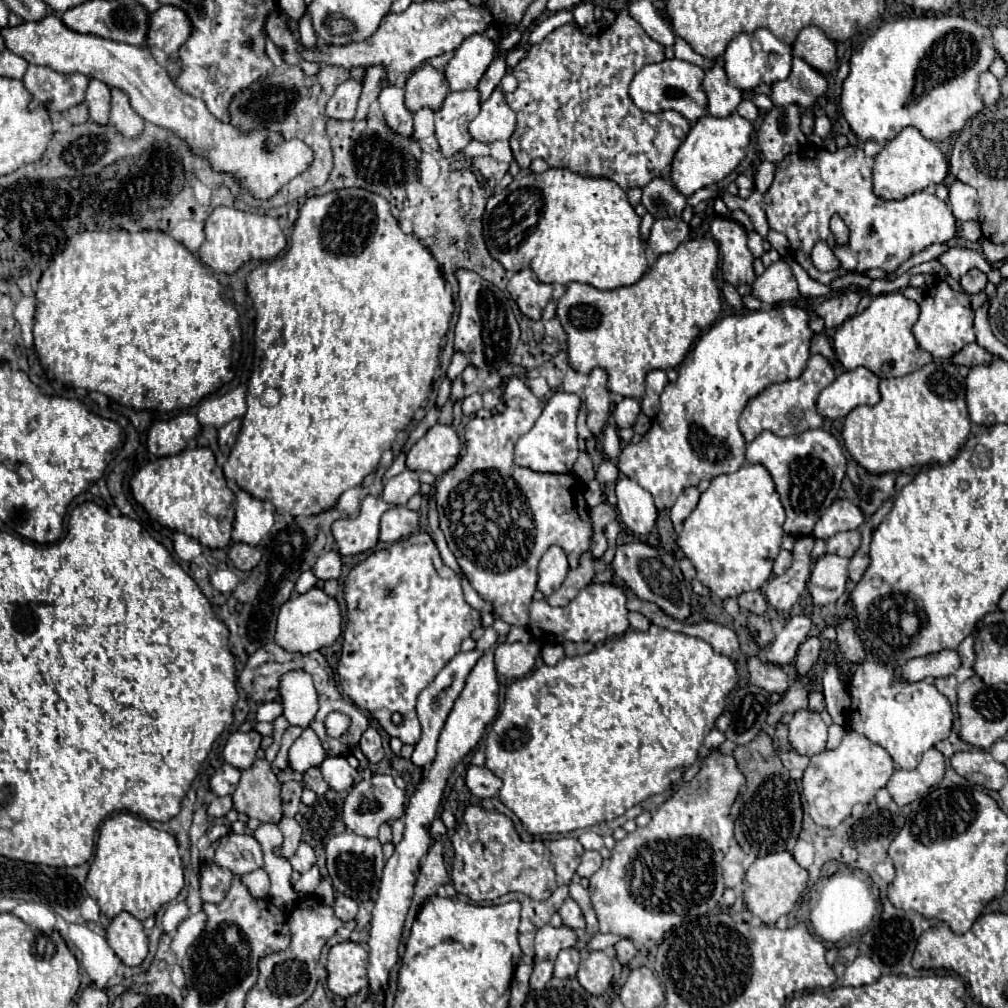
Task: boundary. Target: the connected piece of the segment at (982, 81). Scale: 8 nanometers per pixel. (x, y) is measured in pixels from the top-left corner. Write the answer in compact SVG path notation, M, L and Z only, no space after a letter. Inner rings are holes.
M989 70L985 74L981 74L981 78L979 78L979 94L981 94L981 100L985 102L987 110L993 110L1001 98L999 80Z

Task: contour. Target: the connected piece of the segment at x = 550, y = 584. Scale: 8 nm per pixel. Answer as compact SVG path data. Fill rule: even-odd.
M551 546L539 562L537 590L541 590L545 596L551 596L563 584L567 572L569 572L569 564L567 564L563 548Z

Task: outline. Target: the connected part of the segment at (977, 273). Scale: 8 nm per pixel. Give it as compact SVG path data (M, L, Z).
M977 268L969 270L961 278L961 286L963 286L963 290L965 290L967 296L975 296L975 294L983 292L985 290L985 284L987 284L987 276L981 270L977 270Z

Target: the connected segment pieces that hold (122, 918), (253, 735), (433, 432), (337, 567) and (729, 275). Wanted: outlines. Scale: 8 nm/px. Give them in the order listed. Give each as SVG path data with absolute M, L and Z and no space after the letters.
M121 912L111 920L107 928L107 940L111 938L113 952L125 966L139 966L147 956L147 936L143 924L129 912Z
M249 730L249 732L233 732L223 748L223 758L225 762L229 762L231 766L239 768L239 770L247 770L257 756L257 750L261 748L261 734L257 734L257 730Z
M435 424L409 450L407 468L415 472L427 470L435 476L441 476L457 462L459 452L461 452L461 440L457 432L451 426Z
M331 550L327 554L321 554L321 558L317 558L317 564L313 566L313 572L321 580L331 580L331 578L341 576L341 566L343 566L341 554L337 554L337 550Z
M717 216L711 224L713 238L723 252L723 276L725 282L731 286L741 284L753 284L755 272L753 272L753 256L747 248L747 232L743 226L739 226L731 218Z

